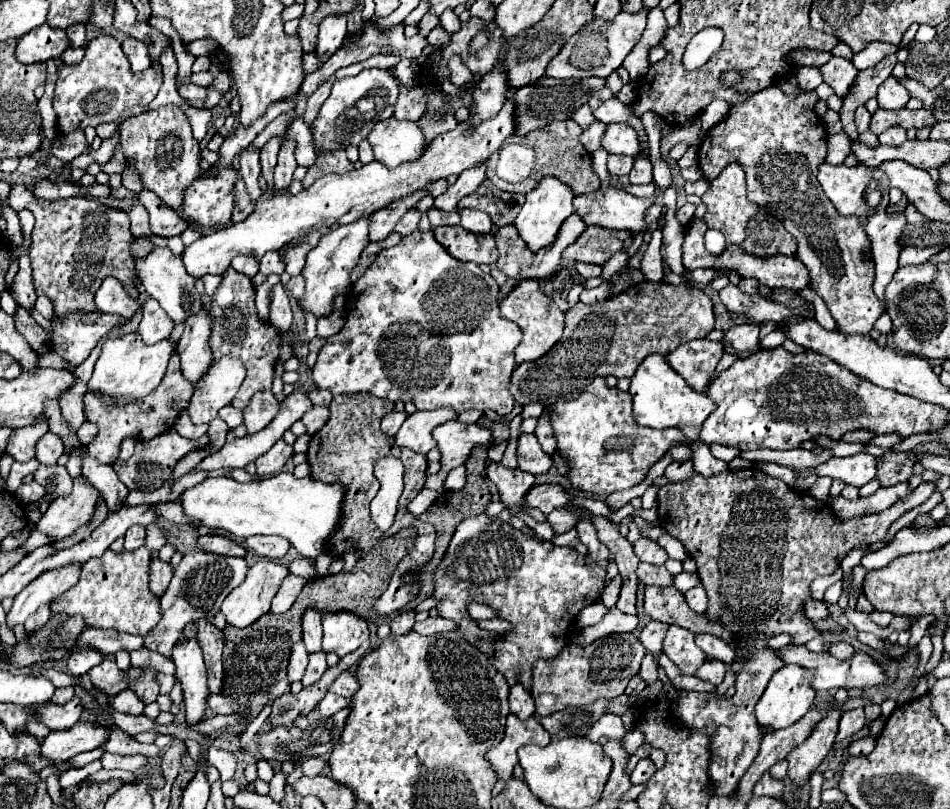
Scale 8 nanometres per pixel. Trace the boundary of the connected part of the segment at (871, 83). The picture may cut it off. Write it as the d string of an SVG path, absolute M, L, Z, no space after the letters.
M886 56L882 62L878 62L874 68L866 68L862 72L858 72L856 82L850 90L850 94L844 98L844 106L840 110L842 116L842 130L844 134L848 134L850 140L858 138L858 130L854 124L854 110L860 104L866 104L872 96L876 96L876 88L882 80L886 80L892 74L892 68L896 66L896 56Z

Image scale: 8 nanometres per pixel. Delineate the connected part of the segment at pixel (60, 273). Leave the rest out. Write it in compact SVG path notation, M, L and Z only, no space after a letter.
M21 184L11 185L8 203L16 212L30 210L36 218L30 246L32 278L36 292L52 300L58 318L66 318L76 310L96 312L94 294L106 276L114 276L130 286L136 280L130 252L130 218L126 212L112 210L96 198L40 200Z

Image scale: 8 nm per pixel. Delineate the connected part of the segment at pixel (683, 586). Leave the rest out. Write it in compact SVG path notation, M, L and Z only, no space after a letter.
M681 572L674 576L673 586L682 593L696 586L700 582L697 572L687 573Z

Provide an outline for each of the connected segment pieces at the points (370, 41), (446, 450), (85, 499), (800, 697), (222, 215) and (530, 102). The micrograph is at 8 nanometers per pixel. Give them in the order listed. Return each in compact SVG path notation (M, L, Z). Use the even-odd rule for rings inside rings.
M370 22L370 24L364 28L364 32L360 34L360 40L358 40L358 42L354 42L354 44L350 44L350 46L342 46L322 68L318 68L316 72L308 74L308 76L304 78L304 82L302 82L300 92L302 92L304 96L310 96L310 92L314 92L314 88L318 88L318 84L322 84L322 80L328 80L336 70L340 70L340 68L344 68L344 66L350 66L350 64L356 64L356 62L362 62L362 60L366 60L366 58L370 58L370 56L374 56L374 54L398 54L398 56L402 56L402 58L416 60L416 58L422 54L422 48L424 48L426 44L428 44L426 38L406 38L406 36L404 36L404 22L400 22L400 24L392 26L392 28L378 28L376 22Z
M446 422L434 428L434 440L442 452L442 470L435 475L428 475L425 488L438 490L444 486L448 472L456 466L462 466L474 446L494 446L492 432L478 424L464 424L464 422Z
M74 478L70 494L58 496L54 502L50 502L36 528L50 534L54 540L62 540L76 528L90 522L98 500L100 490L94 484L90 484L86 478Z
M796 664L782 666L772 676L772 680L768 682L762 698L758 700L758 704L754 708L758 724L770 726L770 728L788 728L794 722L798 722L812 708L814 698L816 698L816 692L810 688L810 676L812 676L812 672L802 668L802 666L796 666Z
M220 166L216 172L202 172L184 192L184 214L202 228L224 228L230 224L234 208L232 188L238 172L232 166Z
M542 78L536 84L524 86L514 90L514 100L516 100L516 134L526 134L538 128L544 128L550 120L566 120L570 118L570 112L574 112L574 108L580 108L584 102L588 102L588 96L592 92L592 88L602 88L604 80L596 80L596 78L586 78L586 80L552 80L552 78Z

